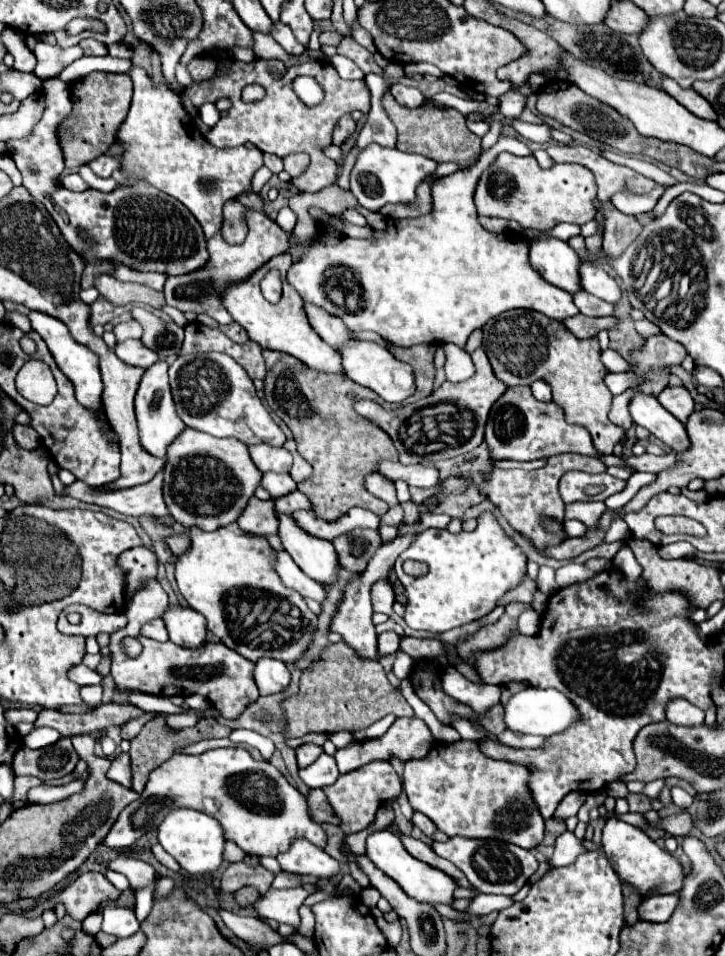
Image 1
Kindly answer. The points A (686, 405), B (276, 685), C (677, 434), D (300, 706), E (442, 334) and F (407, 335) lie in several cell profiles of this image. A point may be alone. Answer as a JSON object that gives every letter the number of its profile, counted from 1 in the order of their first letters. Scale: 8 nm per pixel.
{"A":1,"B":2,"C":3,"D":4,"E":5,"F":5}

